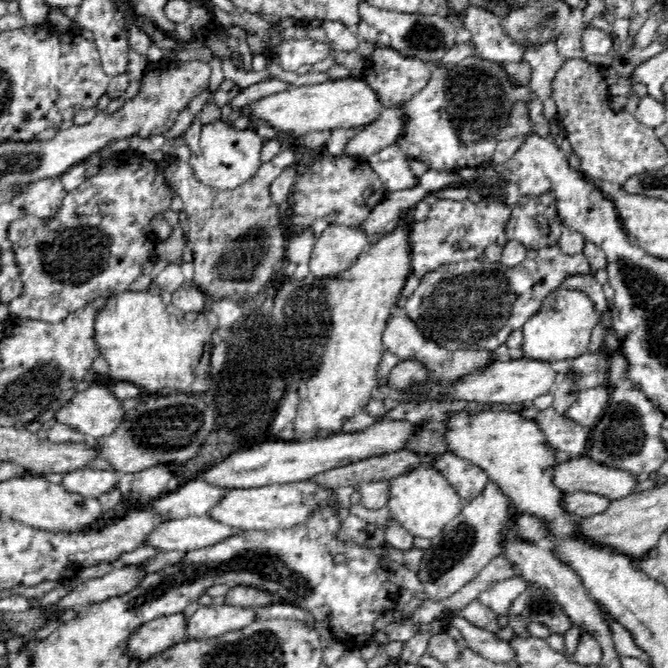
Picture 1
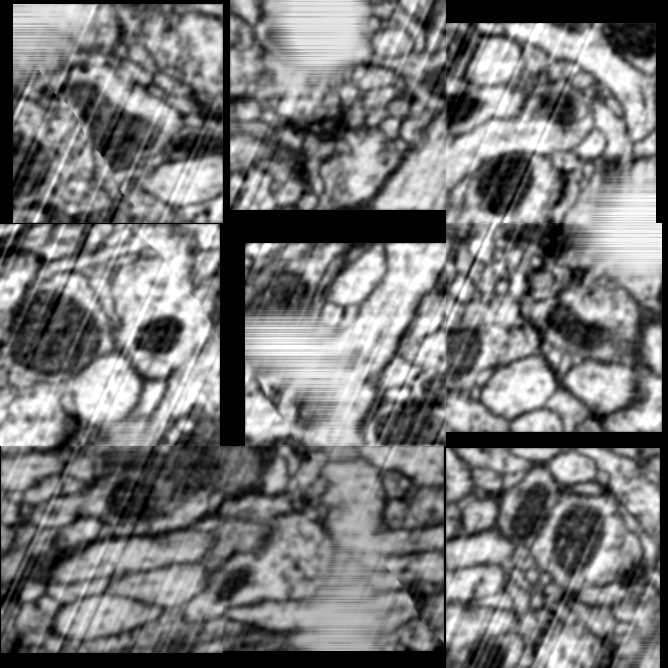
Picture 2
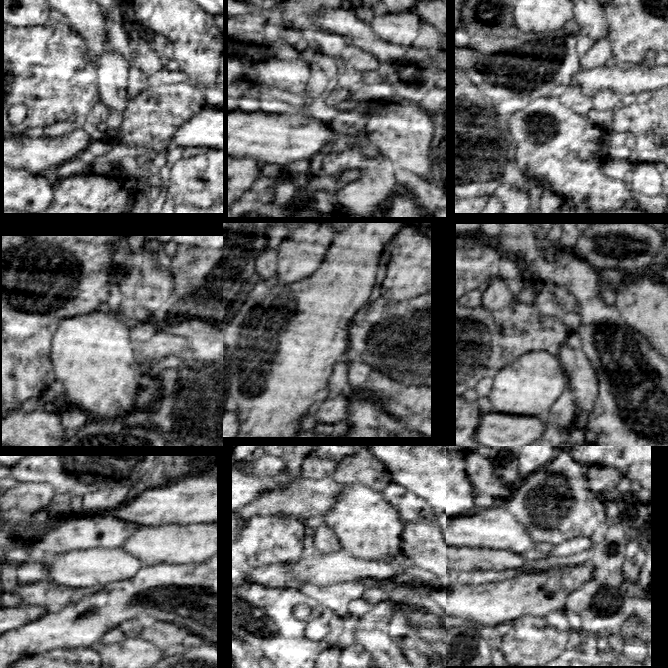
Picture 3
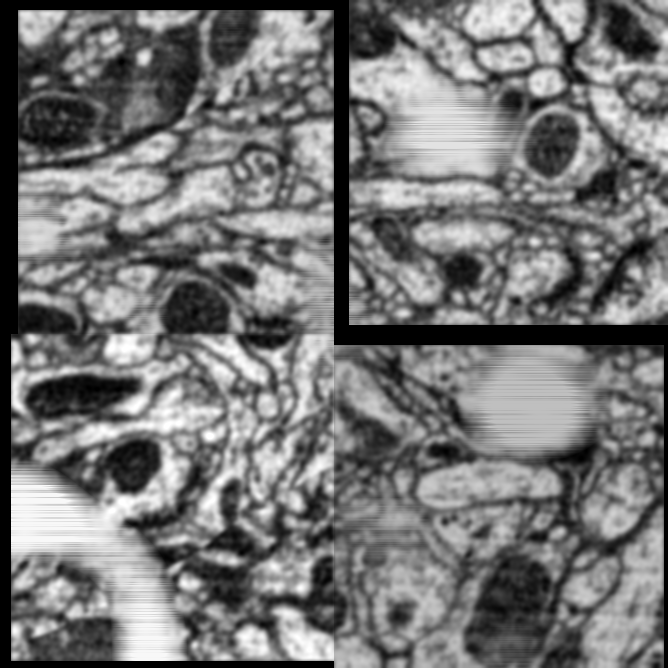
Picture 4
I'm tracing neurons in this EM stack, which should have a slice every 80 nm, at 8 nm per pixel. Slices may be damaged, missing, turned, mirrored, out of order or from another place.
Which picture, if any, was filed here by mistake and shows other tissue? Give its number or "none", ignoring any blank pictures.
none

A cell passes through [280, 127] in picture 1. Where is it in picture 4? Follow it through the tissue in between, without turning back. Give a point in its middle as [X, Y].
[476, 481]

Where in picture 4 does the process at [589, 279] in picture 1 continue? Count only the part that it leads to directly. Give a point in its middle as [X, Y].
[568, 10]

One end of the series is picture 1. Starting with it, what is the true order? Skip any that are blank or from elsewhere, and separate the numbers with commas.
1, 3, 4, 2

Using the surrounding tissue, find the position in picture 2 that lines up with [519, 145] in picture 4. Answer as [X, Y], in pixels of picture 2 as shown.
[543, 533]

